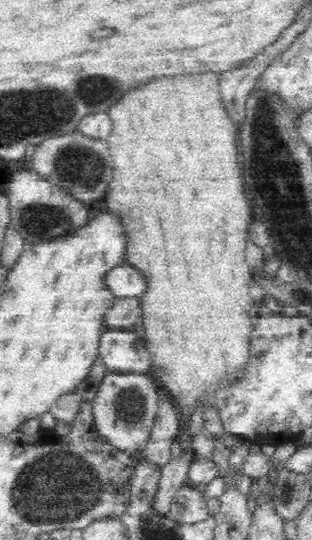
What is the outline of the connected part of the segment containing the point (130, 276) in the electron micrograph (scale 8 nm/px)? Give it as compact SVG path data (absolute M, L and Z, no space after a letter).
M122 261L104 270L100 276L102 287L114 297L133 297L144 287L137 270Z

